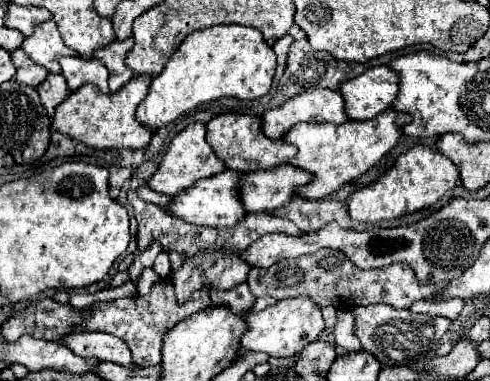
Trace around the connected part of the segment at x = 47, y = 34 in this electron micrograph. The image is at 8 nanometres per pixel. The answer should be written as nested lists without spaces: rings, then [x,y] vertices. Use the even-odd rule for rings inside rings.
[[[54,21],[38,25],[34,33],[24,39],[22,49],[34,63],[42,65],[48,73],[60,73],[60,59],[64,55],[78,55],[74,49],[64,45]]]

